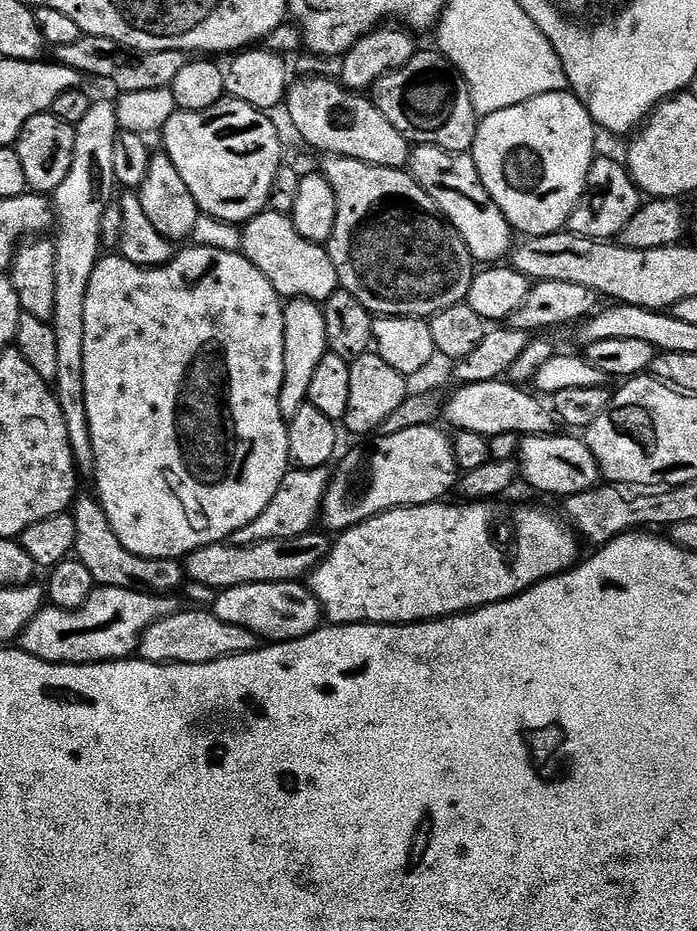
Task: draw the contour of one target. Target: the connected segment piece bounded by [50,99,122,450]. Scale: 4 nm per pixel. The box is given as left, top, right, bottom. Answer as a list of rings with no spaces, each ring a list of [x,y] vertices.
[[[98,99],[89,113],[74,127],[74,162],[70,162],[70,174],[66,174],[66,182],[62,182],[62,186],[58,186],[54,194],[58,291],[54,298],[54,318],[50,323],[58,338],[58,378],[54,391],[66,418],[70,446],[74,450],[88,450],[92,447],[92,439],[84,405],[82,358],[82,342],[86,342],[86,292],[90,286],[90,278],[102,259],[102,218],[118,192],[114,174],[114,142],[120,137],[122,129],[116,117],[115,103],[107,104]]]

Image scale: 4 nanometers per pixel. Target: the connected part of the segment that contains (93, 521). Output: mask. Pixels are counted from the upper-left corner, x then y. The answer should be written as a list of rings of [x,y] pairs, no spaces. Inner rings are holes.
[[[77,495],[70,509],[70,515],[74,518],[74,526],[78,526],[78,538],[76,539],[76,551],[74,553],[75,559],[80,560],[82,566],[86,566],[86,570],[90,570],[90,575],[94,577],[94,582],[97,586],[134,590],[135,592],[148,592],[151,596],[175,597],[177,595],[176,591],[183,584],[186,584],[184,565],[180,560],[171,560],[170,558],[142,558],[130,550],[126,550],[126,546],[122,546],[122,542],[118,542],[118,534],[114,534],[114,530],[106,518],[106,514],[100,506],[100,501],[95,495]]]

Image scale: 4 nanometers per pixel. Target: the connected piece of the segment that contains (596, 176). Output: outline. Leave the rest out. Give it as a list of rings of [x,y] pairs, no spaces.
[[[604,154],[597,155],[590,166],[588,185],[584,187],[582,198],[572,211],[572,216],[566,225],[567,231],[576,236],[585,236],[591,240],[612,242],[620,235],[620,231],[638,214],[642,206],[642,193],[639,186],[632,181],[627,167]]]

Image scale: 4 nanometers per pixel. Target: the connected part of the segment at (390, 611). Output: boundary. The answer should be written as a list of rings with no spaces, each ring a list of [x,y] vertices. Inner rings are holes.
[[[437,502],[435,504],[418,504],[411,508],[392,508],[389,512],[382,513],[381,516],[375,516],[354,526],[349,532],[339,533],[332,545],[332,553],[316,567],[316,571],[310,577],[310,587],[320,603],[321,613],[327,619],[329,616],[332,624],[418,624],[425,620],[439,620],[445,616],[458,616],[484,608],[488,604],[510,600],[513,596],[519,596],[521,592],[527,592],[536,584],[550,579],[551,576],[560,576],[575,568],[581,559],[580,546],[576,542],[576,540],[578,541],[577,535],[562,520],[560,522],[540,510],[520,508],[512,520],[512,545],[509,548],[499,548],[492,541],[492,512],[488,509],[491,507],[484,502],[459,503],[448,505],[448,502]]]

